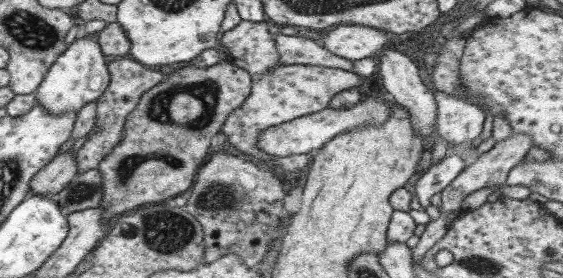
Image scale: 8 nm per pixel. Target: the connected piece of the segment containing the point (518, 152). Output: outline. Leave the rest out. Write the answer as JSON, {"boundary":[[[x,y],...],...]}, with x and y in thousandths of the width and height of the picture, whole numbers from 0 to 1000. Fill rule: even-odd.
{"boundary":[[[908,478],[897,500],[883,507],[876,529],[853,558],[847,558],[845,579],[828,597],[787,683],[782,683],[783,766],[798,755],[817,752],[819,723],[826,701],[856,676],[879,673],[892,665],[901,640],[901,622],[908,601],[918,594],[925,572],[936,565],[938,540],[947,525],[943,493],[936,478]]]}

